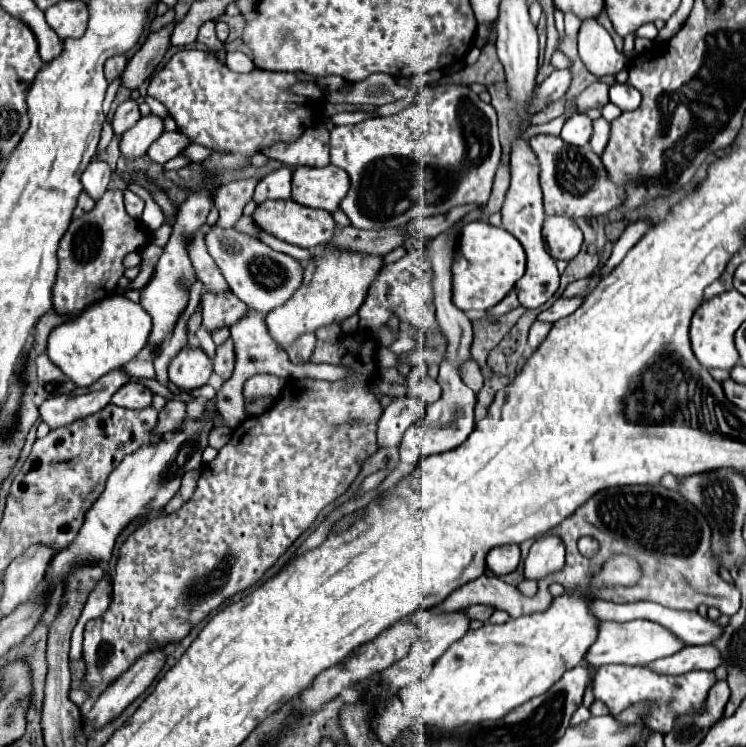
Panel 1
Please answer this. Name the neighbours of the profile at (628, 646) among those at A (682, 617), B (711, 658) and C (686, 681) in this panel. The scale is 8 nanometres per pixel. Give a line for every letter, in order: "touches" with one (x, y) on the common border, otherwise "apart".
A: touches (647, 620)
B: touches (665, 656)
C: touches (619, 663)

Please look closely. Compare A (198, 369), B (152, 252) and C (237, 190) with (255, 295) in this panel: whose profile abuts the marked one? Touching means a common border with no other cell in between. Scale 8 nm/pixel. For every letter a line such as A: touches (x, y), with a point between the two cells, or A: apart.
A: apart
B: apart
C: touches (223, 227)

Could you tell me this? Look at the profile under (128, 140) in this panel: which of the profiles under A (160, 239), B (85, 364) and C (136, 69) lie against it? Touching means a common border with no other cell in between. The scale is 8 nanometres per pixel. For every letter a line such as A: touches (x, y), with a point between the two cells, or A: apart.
A: apart
B: apart
C: apart

